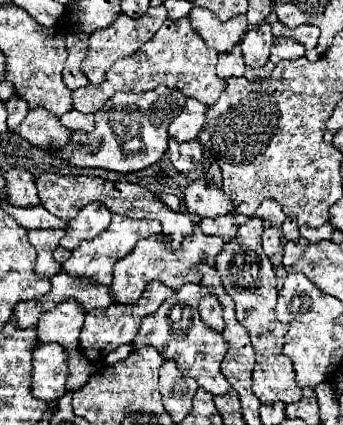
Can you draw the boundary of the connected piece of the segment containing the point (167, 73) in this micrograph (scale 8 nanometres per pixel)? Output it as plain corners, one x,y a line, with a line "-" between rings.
183,17
177,23
167,19
163,23
163,27
155,33
155,37
151,41
147,41
147,45
143,45
135,55
119,59
107,71
105,83
101,83
101,85
89,83
87,87
73,91
75,109
81,113
95,113
95,111
103,109
105,101
117,91
145,93
145,91
151,91
159,85
175,87
185,97
195,97
203,105
209,107
219,99
219,95
225,89
225,79
217,77
217,73
215,73
217,57
219,57
219,53
215,49
209,49
203,43
203,39
197,35
197,31
191,27
189,17

